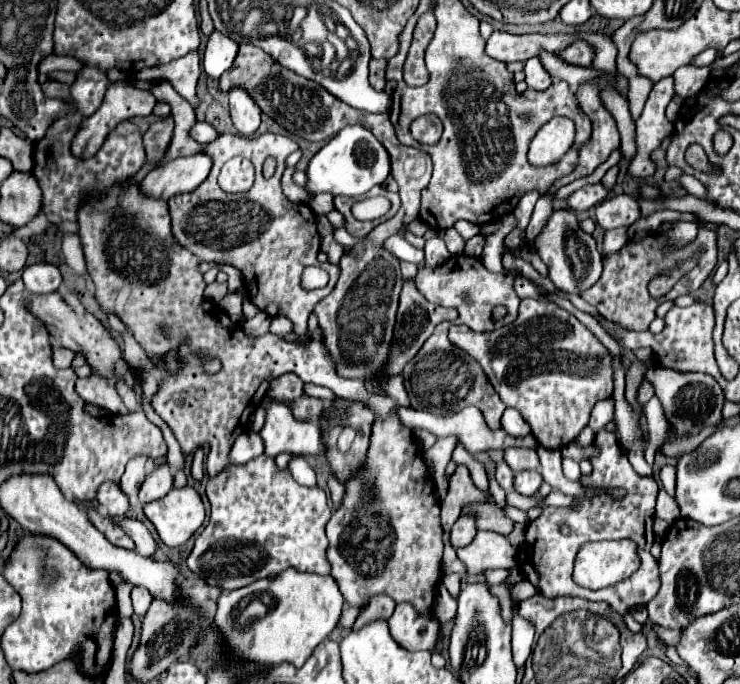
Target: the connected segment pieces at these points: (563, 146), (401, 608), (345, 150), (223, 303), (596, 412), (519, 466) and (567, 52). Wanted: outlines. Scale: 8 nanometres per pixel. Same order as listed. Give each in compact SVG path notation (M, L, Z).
M566 117L548 121L530 143L530 163L536 167L556 163L574 143L574 123Z
M398 603L388 625L392 637L408 651L432 651L438 641L438 619L432 613L418 615L410 603Z
M344 127L334 139L330 139L308 165L308 189L312 193L334 193L346 197L366 195L372 187L382 185L390 175L390 157L384 145L364 127Z
M228 293L219 303L219 307L224 309L229 316L242 315L243 296L239 293Z
M608 397L606 401L600 401L598 405L594 405L588 427L592 427L592 431L598 433L598 429L606 427L606 423L610 423L612 419L614 419L614 399Z
M520 447L504 449L504 461L510 465L510 469L514 473L526 471L526 469L538 469L538 465L540 465L534 449L520 449Z
M578 41L578 43L572 43L570 47L566 47L566 49L560 53L560 59L562 59L564 63L570 63L570 65L590 67L590 65L592 65L592 55L594 55L594 51L592 51L584 41Z

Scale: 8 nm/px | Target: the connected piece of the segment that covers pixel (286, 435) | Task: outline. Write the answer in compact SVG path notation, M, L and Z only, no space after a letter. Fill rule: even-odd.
M264 403L266 423L260 437L266 445L266 455L276 457L282 451L320 455L324 453L322 433L316 423L302 423L294 419L290 407L280 403Z

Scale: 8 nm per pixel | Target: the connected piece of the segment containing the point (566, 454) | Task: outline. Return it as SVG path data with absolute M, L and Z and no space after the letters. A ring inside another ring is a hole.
M570 443L566 447L560 449L562 453L562 459L572 459L576 463L580 463L582 459L590 459L590 457L596 457L596 445L590 445L590 447L580 447L578 443Z

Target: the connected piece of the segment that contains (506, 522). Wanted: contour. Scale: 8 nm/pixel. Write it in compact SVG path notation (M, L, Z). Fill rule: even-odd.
M470 503L464 507L464 511L478 513L476 515L478 529L496 531L502 535L510 535L510 531L514 529L514 521L510 517L506 517L504 511L500 507L496 507L494 503Z

